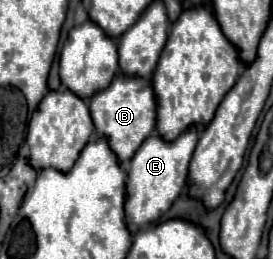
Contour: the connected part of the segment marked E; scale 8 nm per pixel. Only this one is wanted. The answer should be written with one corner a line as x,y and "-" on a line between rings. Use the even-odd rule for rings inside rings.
192,127
170,143
166,143
158,135
152,135
134,153
134,157
128,163
126,203
124,203
126,225
130,233
136,233
140,227
158,221
172,207
174,199
180,195
180,191
186,185
188,165
196,149
196,143
198,143
198,129

